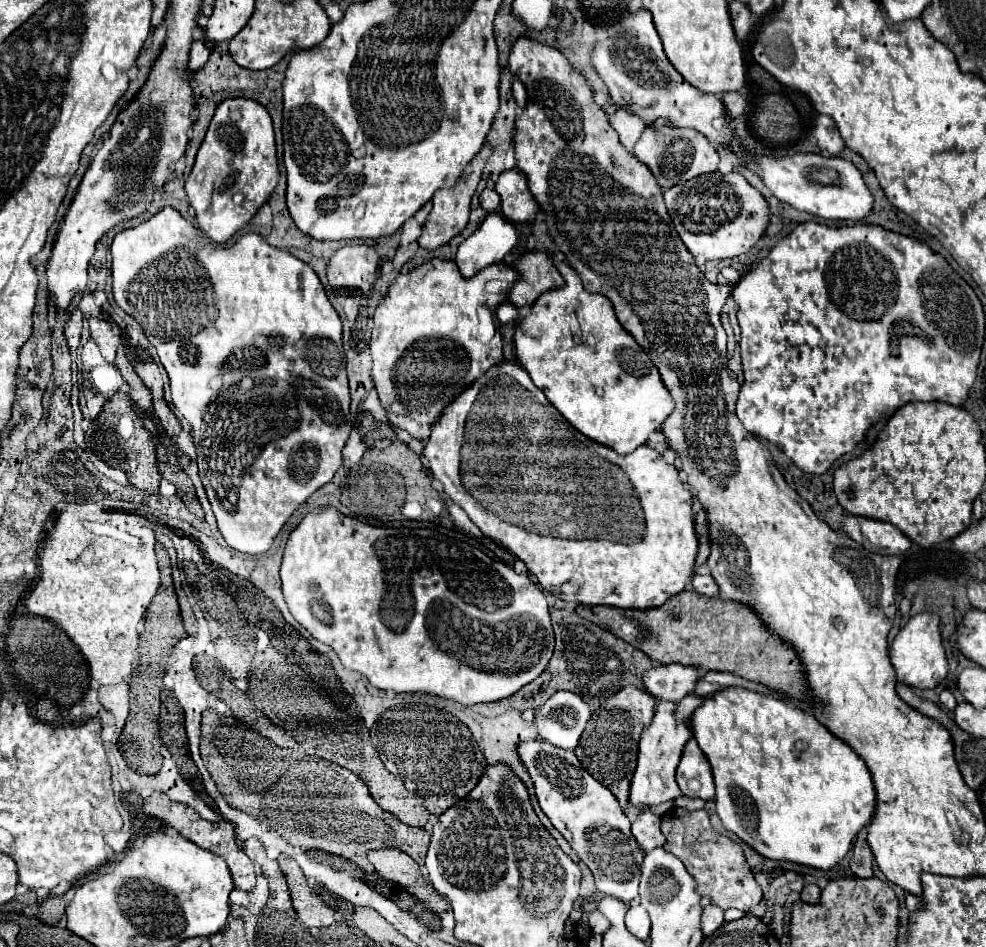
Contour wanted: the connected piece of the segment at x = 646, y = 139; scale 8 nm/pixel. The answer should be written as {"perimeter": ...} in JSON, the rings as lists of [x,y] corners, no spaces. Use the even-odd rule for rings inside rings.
{"perimeter":[[[665,121],[647,125],[643,135],[635,143],[633,153],[641,163],[645,163],[651,169],[651,173],[655,175],[657,183],[663,189],[669,189],[677,185],[679,181],[689,181],[703,173],[715,173],[719,163],[719,155],[715,147],[707,141],[707,137],[699,135],[699,131],[695,129],[675,129],[673,125],[667,125]],[[673,153],[681,153],[681,155],[673,155]]]}

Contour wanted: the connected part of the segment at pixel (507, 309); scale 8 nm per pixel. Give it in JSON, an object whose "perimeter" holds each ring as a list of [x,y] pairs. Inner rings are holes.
{"perimeter":[[[501,301],[499,307],[497,307],[497,311],[495,311],[495,315],[497,315],[497,319],[501,323],[509,323],[509,321],[517,319],[517,309],[509,301]]]}

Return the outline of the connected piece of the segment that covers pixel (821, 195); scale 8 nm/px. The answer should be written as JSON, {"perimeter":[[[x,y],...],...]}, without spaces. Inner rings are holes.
{"perimeter":[[[795,153],[791,157],[759,157],[747,155],[749,167],[755,165],[759,177],[771,193],[791,207],[833,221],[859,221],[873,213],[873,195],[867,189],[861,171],[841,157],[825,157],[819,153]]]}

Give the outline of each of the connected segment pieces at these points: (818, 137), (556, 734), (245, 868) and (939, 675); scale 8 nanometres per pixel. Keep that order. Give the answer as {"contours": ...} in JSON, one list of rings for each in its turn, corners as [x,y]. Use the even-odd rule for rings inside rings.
{"contours":[[[[819,115],[811,135],[815,137],[817,147],[821,151],[831,153],[831,155],[837,155],[845,147],[845,141],[843,141],[843,137],[841,137],[841,133],[839,133],[839,129],[837,129],[837,125],[835,125],[835,121],[831,117]]],[[[559,691],[535,711],[535,725],[543,741],[563,749],[575,749],[589,717],[589,705],[579,695]]],[[[155,791],[153,795],[149,795],[144,800],[143,811],[147,815],[153,815],[157,819],[161,819],[163,823],[171,825],[173,829],[177,829],[185,839],[193,841],[195,845],[223,857],[231,869],[231,875],[233,875],[233,881],[235,881],[235,887],[241,889],[241,891],[251,891],[255,887],[255,869],[253,869],[253,863],[251,859],[245,855],[245,851],[237,845],[235,841],[235,829],[231,823],[211,823],[211,821],[205,821],[201,819],[191,807],[187,805],[179,805],[175,801],[171,801],[165,793]]],[[[919,613],[911,617],[909,623],[893,639],[889,647],[889,655],[897,671],[897,679],[901,683],[917,687],[917,689],[935,689],[947,677],[949,663],[941,643],[939,625],[941,625],[941,617],[937,613]]]]}

